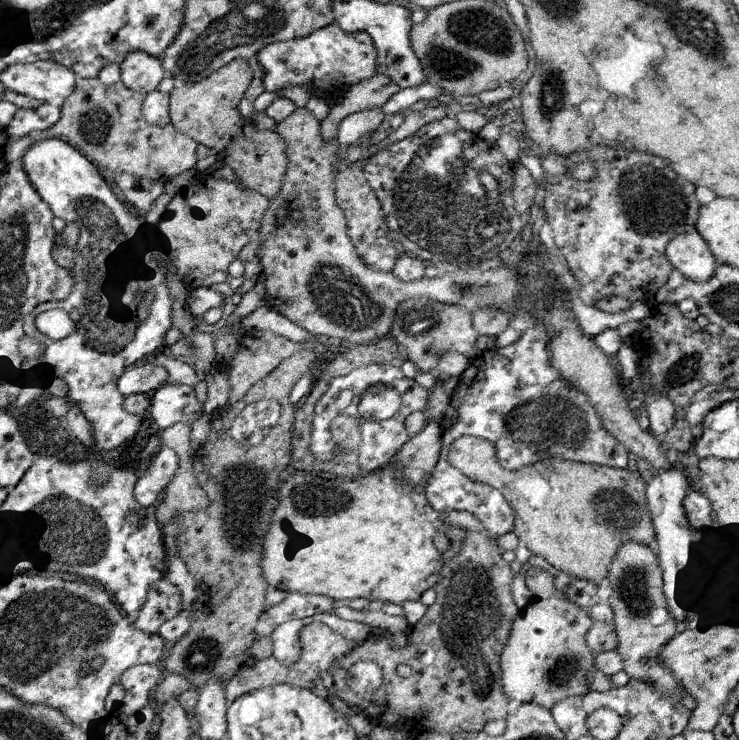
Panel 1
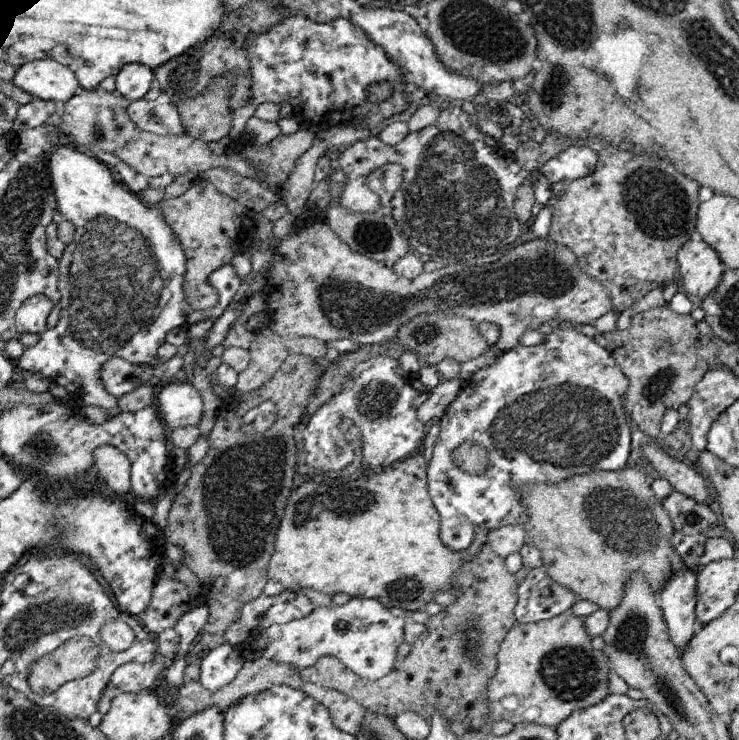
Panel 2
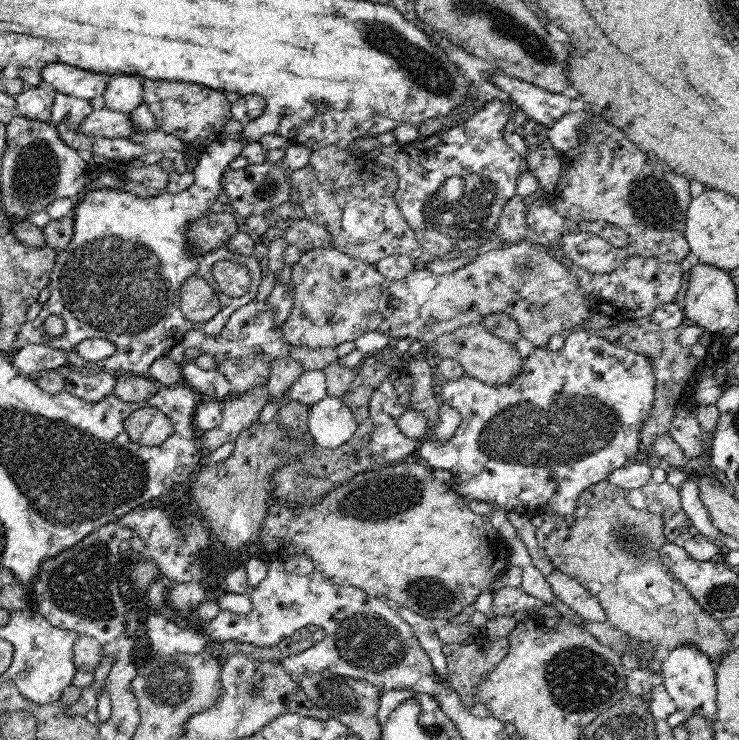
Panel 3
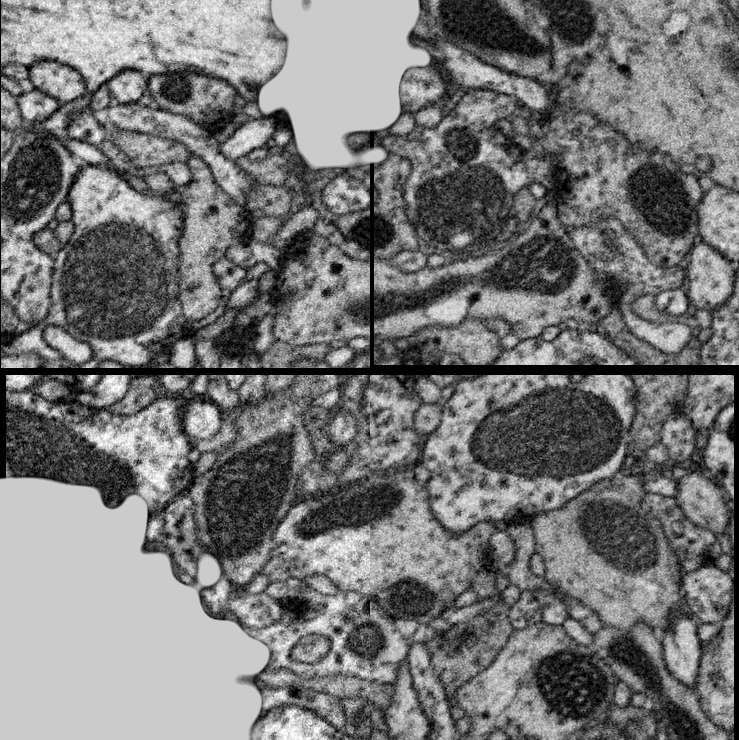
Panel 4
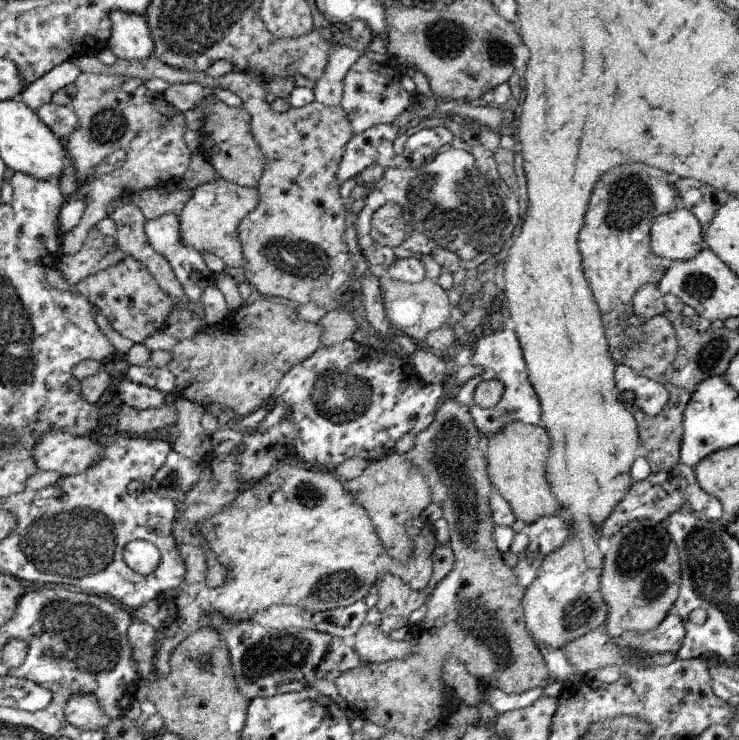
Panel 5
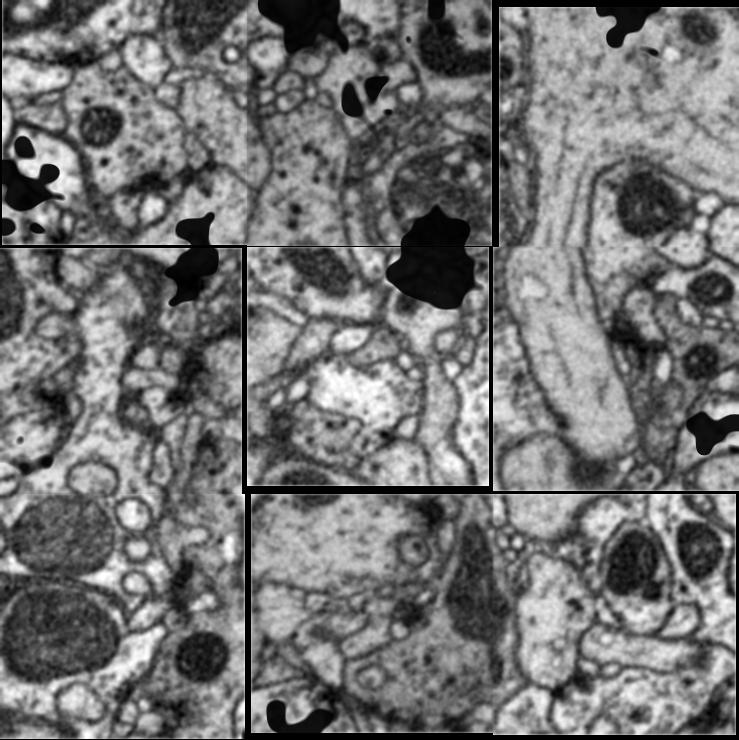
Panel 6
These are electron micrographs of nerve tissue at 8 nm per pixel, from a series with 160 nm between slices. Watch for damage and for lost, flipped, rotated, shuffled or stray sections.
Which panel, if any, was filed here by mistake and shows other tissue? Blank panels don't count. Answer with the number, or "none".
none

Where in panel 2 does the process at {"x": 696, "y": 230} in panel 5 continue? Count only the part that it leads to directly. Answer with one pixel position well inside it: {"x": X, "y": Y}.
{"x": 701, "y": 270}

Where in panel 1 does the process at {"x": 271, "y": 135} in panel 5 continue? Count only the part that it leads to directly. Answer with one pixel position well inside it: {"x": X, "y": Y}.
{"x": 312, "y": 273}

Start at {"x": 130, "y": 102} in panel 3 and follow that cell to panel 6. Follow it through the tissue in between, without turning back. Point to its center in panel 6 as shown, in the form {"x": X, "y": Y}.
{"x": 145, "y": 56}

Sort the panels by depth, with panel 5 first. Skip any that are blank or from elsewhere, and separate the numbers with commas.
5, 6, 1, 2, 4, 3

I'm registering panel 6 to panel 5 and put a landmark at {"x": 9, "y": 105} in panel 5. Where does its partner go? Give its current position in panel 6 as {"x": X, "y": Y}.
{"x": 10, "y": 103}

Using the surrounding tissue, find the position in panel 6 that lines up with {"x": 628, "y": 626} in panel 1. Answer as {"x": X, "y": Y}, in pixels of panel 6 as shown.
{"x": 625, "y": 621}

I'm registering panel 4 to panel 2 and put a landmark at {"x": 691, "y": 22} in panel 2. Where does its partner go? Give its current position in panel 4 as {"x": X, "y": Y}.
{"x": 695, "y": 16}

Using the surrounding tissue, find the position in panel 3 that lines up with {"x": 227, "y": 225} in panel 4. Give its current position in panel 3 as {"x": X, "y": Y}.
{"x": 226, "y": 227}

